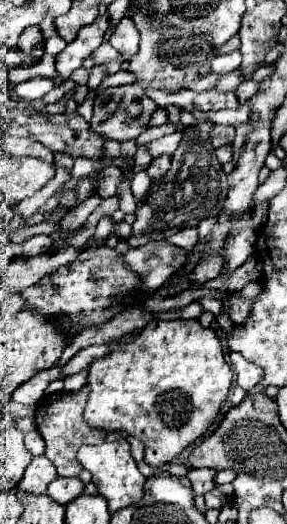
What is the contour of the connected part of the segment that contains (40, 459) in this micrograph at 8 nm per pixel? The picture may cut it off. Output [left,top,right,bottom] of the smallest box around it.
[18,456,58,494]

